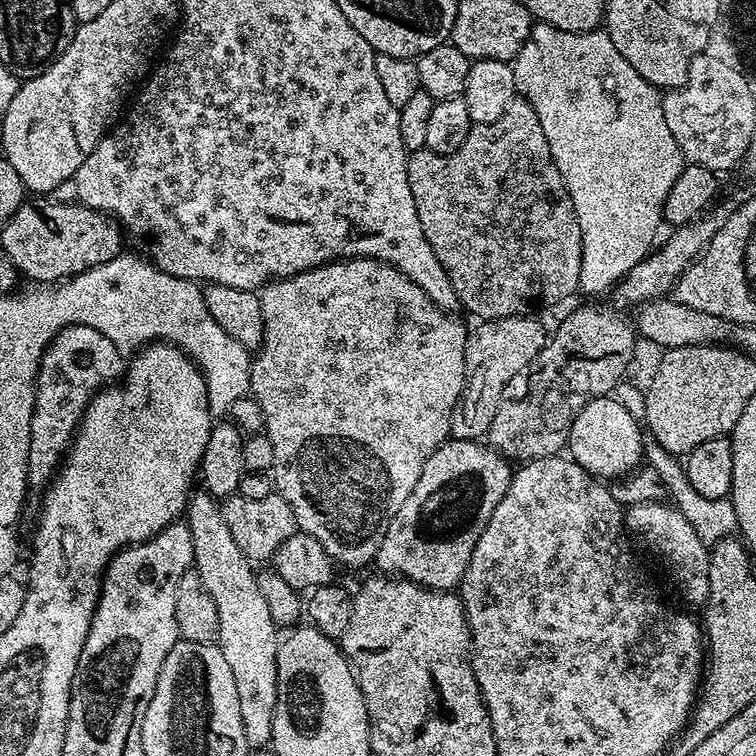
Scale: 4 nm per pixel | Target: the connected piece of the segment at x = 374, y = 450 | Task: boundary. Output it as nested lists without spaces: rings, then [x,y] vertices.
[[[358,256],[350,260],[333,260],[329,263],[321,264],[318,268],[306,270],[302,274],[294,274],[285,280],[274,280],[259,289],[258,295],[262,302],[262,316],[264,318],[264,345],[260,347],[259,352],[255,353],[252,362],[252,386],[250,392],[258,402],[258,406],[262,406],[264,432],[274,446],[274,462],[272,463],[271,471],[274,473],[275,491],[288,503],[290,510],[294,510],[297,529],[301,533],[316,538],[333,562],[337,565],[345,564],[348,568],[360,568],[363,564],[371,565],[382,546],[382,538],[386,538],[386,530],[390,526],[394,514],[398,514],[398,510],[402,510],[402,502],[406,502],[406,498],[410,498],[410,490],[414,490],[414,482],[418,482],[418,474],[422,474],[422,466],[426,462],[426,458],[430,454],[434,454],[434,450],[438,450],[438,446],[449,439],[452,430],[452,415],[456,413],[456,405],[460,403],[460,398],[464,394],[464,382],[466,379],[464,347],[468,341],[468,332],[452,317],[452,314],[449,314],[434,302],[430,302],[430,298],[426,298],[426,294],[422,294],[422,290],[418,286],[414,286],[414,282],[410,282],[410,278],[406,278],[406,274],[402,274],[394,266],[385,264],[382,260],[370,260],[367,256]]]

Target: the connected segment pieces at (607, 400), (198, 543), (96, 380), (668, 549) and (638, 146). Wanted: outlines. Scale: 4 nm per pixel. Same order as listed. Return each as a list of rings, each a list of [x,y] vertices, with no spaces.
[[[615,395],[599,396],[590,401],[574,418],[568,431],[567,451],[589,474],[604,482],[612,482],[635,472],[644,460],[645,433],[641,421]]]
[[[206,490],[193,491],[186,509],[186,523],[194,542],[194,570],[202,578],[202,586],[206,586],[206,594],[214,598],[214,606],[218,609],[218,646],[234,673],[234,686],[238,690],[238,707],[242,709],[242,730],[246,734],[249,749],[256,750],[271,745],[274,730],[274,706],[278,706],[278,666],[276,655],[282,640],[274,618],[270,618],[270,610],[262,598],[262,590],[258,590],[256,581],[258,572],[253,561],[249,560],[242,550],[238,550],[238,542],[234,542],[234,534],[230,534],[230,526],[226,526],[221,505]]]
[[[71,324],[50,341],[36,375],[34,414],[30,418],[29,489],[43,490],[51,484],[92,397],[115,385],[125,372],[126,360],[120,348],[94,326]]]
[[[666,502],[633,504],[626,512],[626,528],[633,537],[641,536],[668,563],[673,578],[680,583],[680,588],[690,603],[703,605],[707,601],[712,561],[709,545],[704,544],[698,534],[694,534],[694,526],[690,526],[686,518],[682,518],[675,506]]]
[[[543,22],[533,23],[532,33],[528,35],[527,42],[516,55],[515,60],[511,61],[511,65],[516,79],[517,93],[534,106],[534,114],[538,114],[538,122],[542,122],[542,134],[546,134],[546,142],[550,142],[550,154],[566,182],[566,190],[570,190],[570,202],[574,206],[574,214],[578,214],[578,226],[582,230],[582,274],[579,291],[581,293],[604,292],[607,288],[608,291],[615,289],[616,285],[624,279],[624,275],[634,266],[638,266],[638,262],[642,262],[644,257],[653,251],[657,243],[656,231],[662,228],[664,203],[670,194],[670,186],[678,182],[678,174],[682,174],[686,163],[684,155],[680,153],[678,142],[674,142],[674,134],[670,134],[666,126],[666,114],[662,114],[664,97],[661,89],[646,82],[646,78],[642,78],[642,74],[638,74],[638,70],[634,70],[634,66],[630,66],[630,62],[622,58],[622,54],[618,54],[614,42],[610,42],[608,33],[604,30],[567,32]]]

